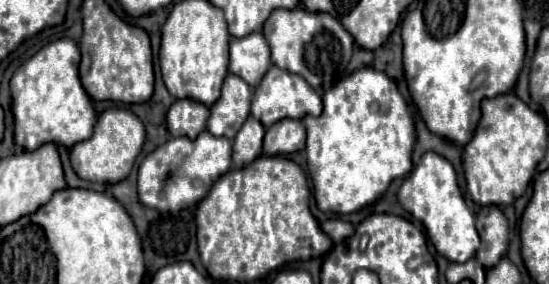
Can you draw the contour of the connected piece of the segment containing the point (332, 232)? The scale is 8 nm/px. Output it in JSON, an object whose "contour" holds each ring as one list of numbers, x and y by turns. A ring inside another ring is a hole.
{"contour":[[331,218,331,220,323,222,321,228,335,244,349,238,349,236,353,236,353,224,345,222,345,220,339,220,339,218]]}

